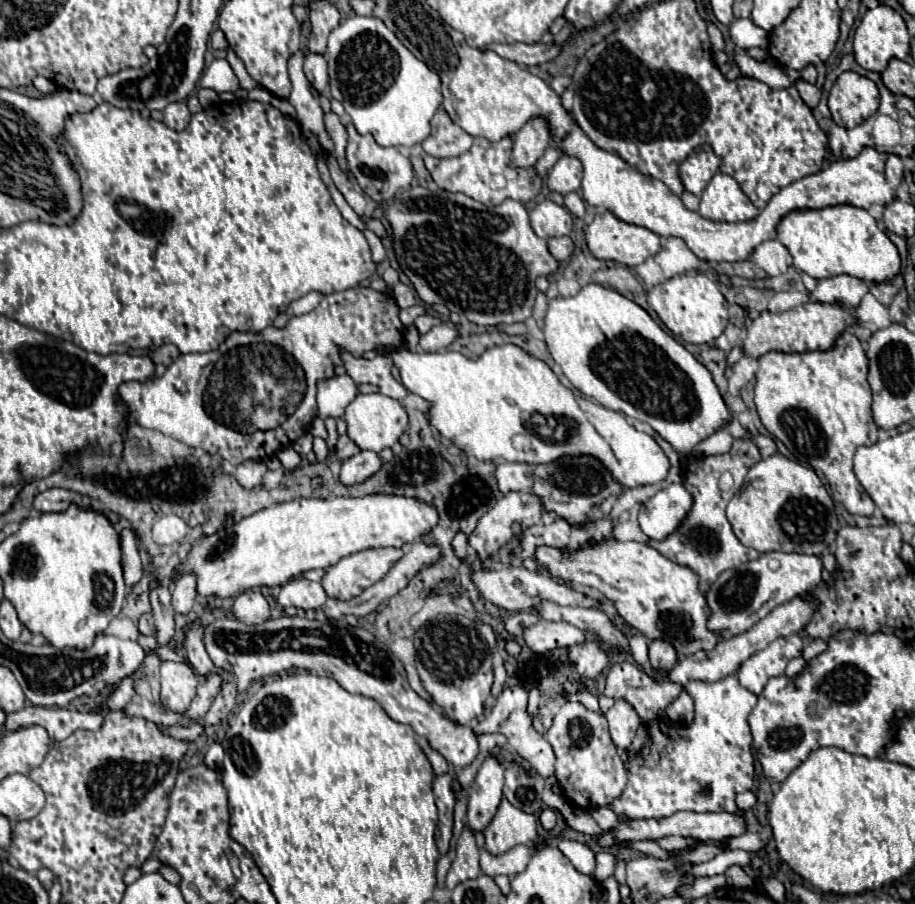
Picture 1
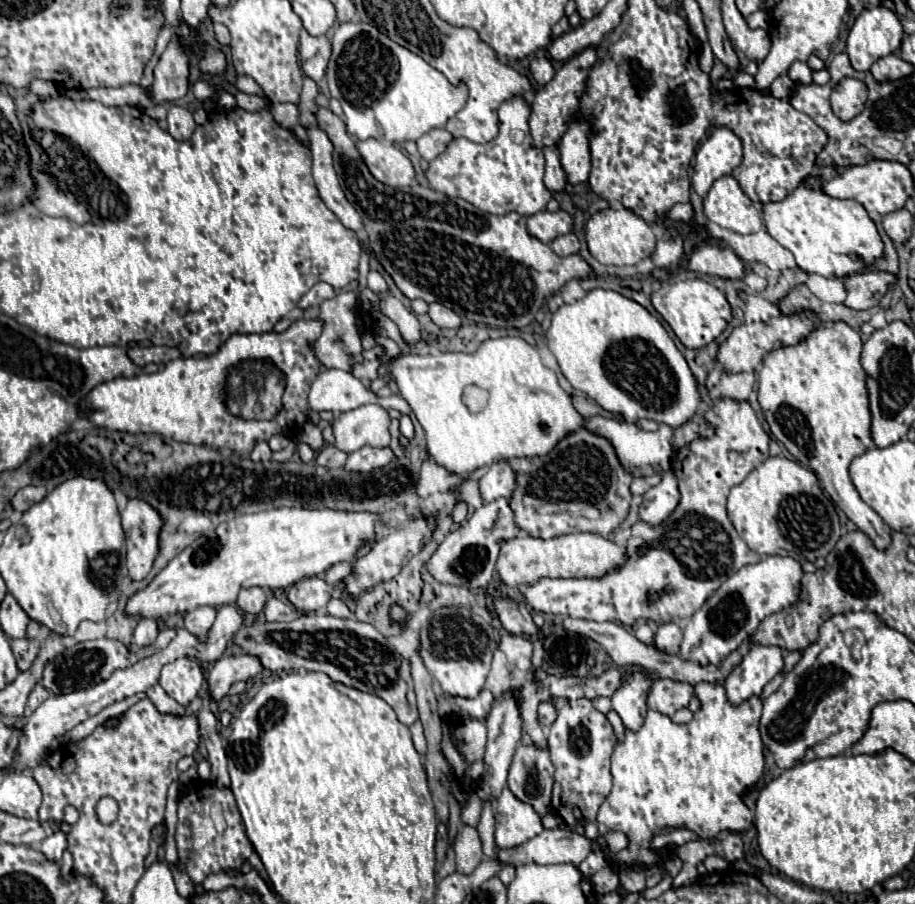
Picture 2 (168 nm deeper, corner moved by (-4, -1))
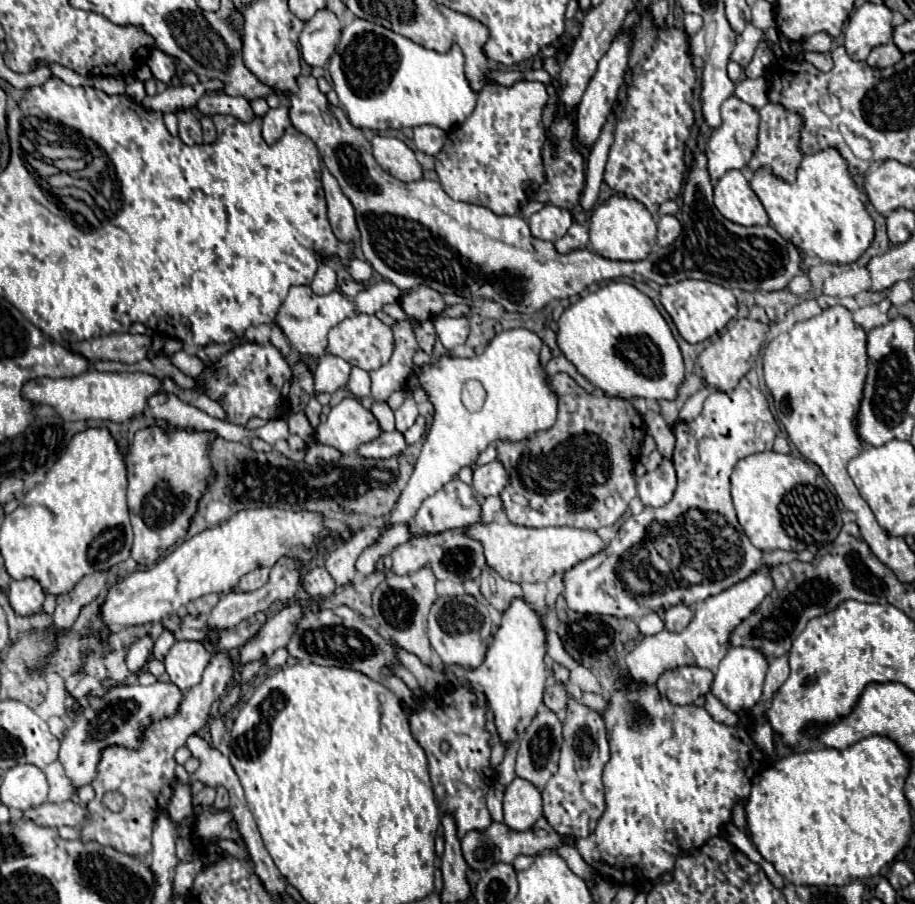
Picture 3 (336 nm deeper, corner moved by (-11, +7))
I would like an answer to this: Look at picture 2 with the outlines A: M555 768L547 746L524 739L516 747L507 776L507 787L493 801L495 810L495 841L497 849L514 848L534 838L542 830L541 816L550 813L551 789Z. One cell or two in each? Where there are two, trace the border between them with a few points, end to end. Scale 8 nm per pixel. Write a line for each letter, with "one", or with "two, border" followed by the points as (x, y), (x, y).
A: two, border (506, 787), (519, 799), (529, 803), (540, 817)

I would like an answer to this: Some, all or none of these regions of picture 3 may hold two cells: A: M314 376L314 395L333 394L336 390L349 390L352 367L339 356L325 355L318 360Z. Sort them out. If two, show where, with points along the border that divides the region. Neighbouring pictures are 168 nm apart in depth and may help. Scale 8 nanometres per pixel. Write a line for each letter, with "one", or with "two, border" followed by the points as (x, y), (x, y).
A: one

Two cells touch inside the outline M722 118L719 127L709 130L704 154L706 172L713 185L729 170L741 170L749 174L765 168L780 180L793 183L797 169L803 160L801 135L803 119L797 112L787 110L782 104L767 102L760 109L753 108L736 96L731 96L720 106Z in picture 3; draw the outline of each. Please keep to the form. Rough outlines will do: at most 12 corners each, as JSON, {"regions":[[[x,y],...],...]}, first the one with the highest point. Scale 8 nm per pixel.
{"regions":[[[734,95],[704,149],[713,185],[745,171],[758,144],[758,109]],[[771,101],[758,109],[747,172],[793,183],[804,156],[802,117]]]}

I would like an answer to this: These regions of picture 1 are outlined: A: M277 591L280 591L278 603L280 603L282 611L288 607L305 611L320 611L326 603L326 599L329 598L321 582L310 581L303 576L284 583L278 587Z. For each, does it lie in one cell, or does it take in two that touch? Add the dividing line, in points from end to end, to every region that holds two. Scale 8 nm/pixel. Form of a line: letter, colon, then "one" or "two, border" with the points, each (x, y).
A: one

